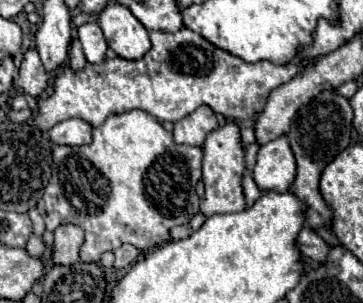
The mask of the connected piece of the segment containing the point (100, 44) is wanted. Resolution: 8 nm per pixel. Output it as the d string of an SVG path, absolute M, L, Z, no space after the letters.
M98 22L82 24L78 28L78 38L84 46L84 54L86 54L88 62L92 62L92 64L104 62L108 46L106 46L106 40L104 40L104 34L102 34L102 28L98 26Z

